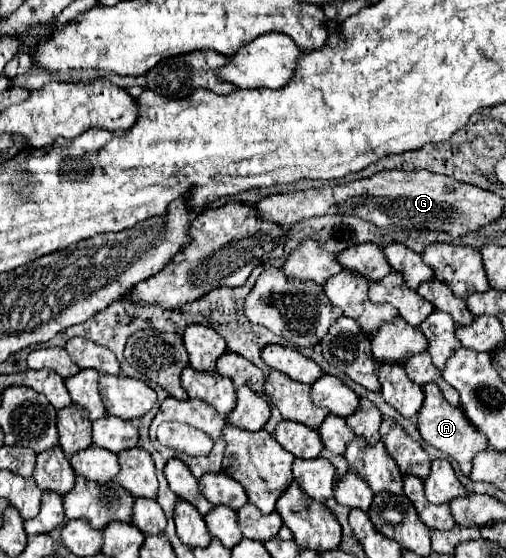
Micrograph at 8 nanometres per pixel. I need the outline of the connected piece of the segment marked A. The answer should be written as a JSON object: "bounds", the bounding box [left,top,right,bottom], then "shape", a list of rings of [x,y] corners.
{"bounds":[417,383,489,475],"shape":[[[433,383],[425,385],[423,393],[425,393],[425,401],[423,401],[421,411],[417,413],[417,429],[423,437],[423,441],[427,445],[447,453],[449,457],[453,457],[459,463],[459,469],[463,471],[463,475],[469,475],[471,467],[473,467],[473,457],[489,447],[485,437],[481,437],[481,433],[477,433],[473,429],[473,425],[469,423],[469,419],[465,417],[465,413],[459,407],[453,407],[445,401],[445,397],[443,397],[441,389],[437,389],[437,385],[433,385]]]}

